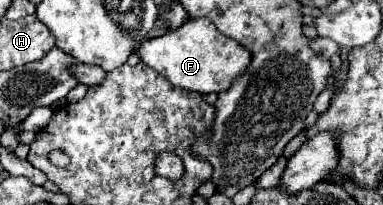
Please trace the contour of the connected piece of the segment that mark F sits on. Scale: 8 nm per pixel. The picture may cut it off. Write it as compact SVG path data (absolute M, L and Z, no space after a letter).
M191 18L171 34L167 32L163 36L145 40L139 50L139 58L165 76L173 86L199 94L223 92L237 80L237 76L243 76L251 64L251 52L237 40L223 36L213 22L205 18Z

